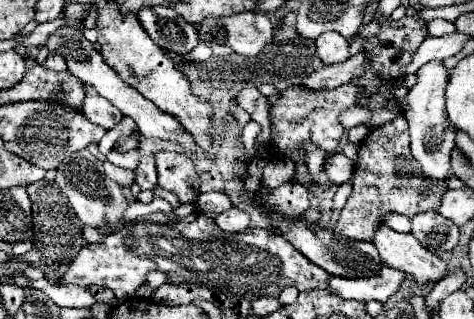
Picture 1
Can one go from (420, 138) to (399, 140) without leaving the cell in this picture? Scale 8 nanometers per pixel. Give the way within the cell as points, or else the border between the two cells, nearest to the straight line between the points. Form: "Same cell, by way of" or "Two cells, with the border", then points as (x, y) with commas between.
Two cells, with the border (403, 112), (405, 119), (408, 121), (411, 153), (413, 154), (414, 160), (418, 161), (418, 166), (421, 168), (422, 174), (427, 178), (428, 181)

